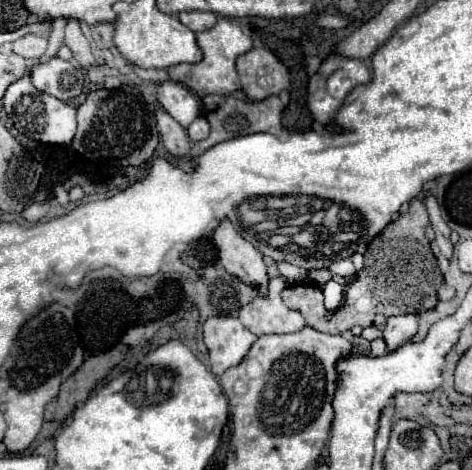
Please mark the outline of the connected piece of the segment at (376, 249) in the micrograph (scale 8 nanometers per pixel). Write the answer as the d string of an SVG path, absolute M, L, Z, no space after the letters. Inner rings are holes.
M420 198L410 200L410 208L406 214L400 214L400 218L392 220L366 248L364 254L364 268L354 276L354 280L348 284L346 288L346 296L344 296L344 304L336 310L332 310L328 314L328 310L324 308L324 298L322 298L322 290L314 284L294 284L288 286L282 292L284 304L292 310L298 310L306 324L318 332L326 332L326 334L344 334L346 330L350 330L352 326L372 326L372 320L376 314L384 314L384 316L394 316L394 314L418 314L420 310L430 310L434 308L434 304L438 302L438 288L442 286L442 274L436 266L436 258L430 250L430 242L424 238L424 230L428 226L428 212L426 206Z

